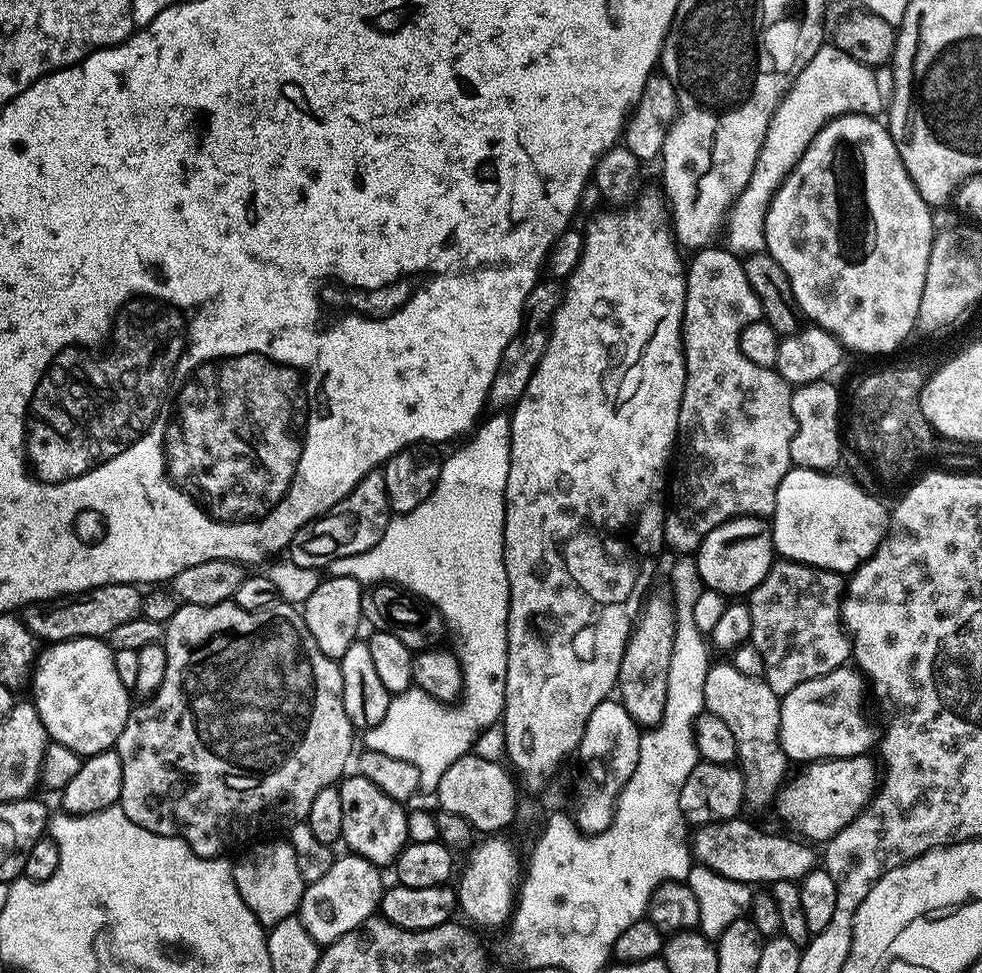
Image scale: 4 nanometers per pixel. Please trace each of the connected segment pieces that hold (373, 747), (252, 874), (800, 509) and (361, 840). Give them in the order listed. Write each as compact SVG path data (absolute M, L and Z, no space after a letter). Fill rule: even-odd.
M504 414L492 415L496 416L490 417L488 421L485 419L483 423L471 433L470 438L465 439L463 443L459 445L461 448L458 449L453 456L445 455L443 457L438 482L434 486L430 498L426 498L426 502L422 502L422 506L414 506L414 510L410 510L403 514L393 515L388 521L388 525L382 534L382 538L378 538L378 542L374 546L370 546L370 550L366 550L357 556L351 556L350 558L338 558L337 560L332 561L330 565L331 575L353 576L362 586L375 586L381 582L391 582L393 585L411 592L413 596L419 598L421 601L427 602L433 608L437 608L437 610L444 615L445 625L447 625L451 631L453 628L453 630L460 635L460 644L464 649L459 649L458 659L461 668L464 670L464 690L462 693L462 701L459 703L459 706L447 706L445 703L434 699L430 694L423 692L422 689L413 686L407 688L407 690L402 693L393 695L390 706L386 710L386 718L382 718L382 722L378 722L378 726L365 728L362 732L362 736L364 736L363 747L367 749L367 751L377 752L378 754L390 754L390 758L402 758L406 762L418 766L420 787L425 793L428 791L428 794L435 793L438 782L442 782L442 774L446 774L446 770L450 770L450 766L454 766L454 762L458 762L458 758L469 755L469 753L473 751L475 742L480 737L481 732L486 728L493 727L504 714L504 699L506 698L506 666L508 665L508 603L510 602L508 575L506 574L506 566L504 565L504 495L506 494L506 478L510 474L512 421Z
M276 838L265 839L268 840L265 844L253 843L244 857L232 864L234 886L242 902L250 906L254 918L258 918L258 922L265 926L282 922L282 918L297 915L300 899L306 887L302 873L298 870L298 858L294 858L291 843L287 839L272 839Z
M791 467L788 473L782 478L782 482L778 486L776 491L776 505L772 511L770 517L770 527L772 529L772 546L777 557L783 558L785 560L792 560L796 564L808 564L812 568L825 568L831 572L839 572L841 574L851 574L860 567L864 561L869 560L874 553L876 553L876 548L879 544L884 541L886 535L886 529L890 523L889 513L884 512L884 508L867 492L864 488L859 488L852 480L847 480L844 476L832 476L836 474L829 474L828 472L819 472L813 468L798 468Z
M348 774L339 781L342 798L342 834L343 847L351 855L366 858L377 866L395 865L405 844L409 843L406 830L408 812L401 801L390 798L370 778L359 774Z

